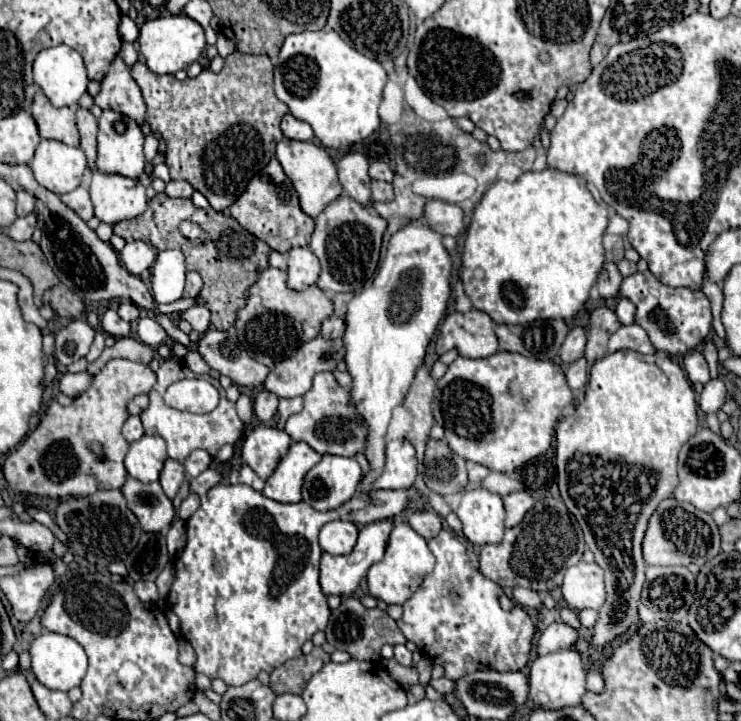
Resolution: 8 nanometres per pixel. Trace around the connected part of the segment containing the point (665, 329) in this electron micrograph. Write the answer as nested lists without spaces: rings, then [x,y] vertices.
[[[650,270],[636,272],[622,280],[620,296],[636,304],[636,324],[640,324],[650,336],[658,352],[670,356],[682,356],[706,340],[712,328],[710,302],[700,290],[692,288],[672,288],[662,284]]]

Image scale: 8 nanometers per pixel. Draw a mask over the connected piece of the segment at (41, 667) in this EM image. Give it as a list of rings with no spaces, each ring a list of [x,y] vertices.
[[[44,632],[42,636],[38,636],[30,644],[30,656],[32,656],[32,672],[36,674],[38,682],[48,690],[68,692],[70,688],[80,686],[88,668],[88,656],[84,648],[74,638],[68,638],[56,632]]]

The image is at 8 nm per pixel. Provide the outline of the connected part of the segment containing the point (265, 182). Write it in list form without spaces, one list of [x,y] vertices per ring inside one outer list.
[[[272,158],[270,164],[256,178],[252,178],[246,192],[230,206],[230,214],[242,228],[282,254],[292,246],[308,246],[308,238],[314,230],[314,220],[300,210],[298,194],[276,158]]]

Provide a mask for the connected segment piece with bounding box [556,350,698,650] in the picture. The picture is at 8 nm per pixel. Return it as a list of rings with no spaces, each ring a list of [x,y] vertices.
[[[618,350],[596,360],[590,370],[584,402],[574,410],[572,416],[562,418],[556,426],[556,468],[560,494],[566,508],[576,516],[584,532],[586,548],[594,552],[596,564],[606,576],[608,598],[600,610],[600,620],[596,622],[592,636],[592,644],[598,650],[602,650],[610,640],[626,632],[628,626],[638,620],[636,610],[646,570],[646,562],[642,558],[644,530],[658,504],[672,496],[678,484],[678,452],[696,432],[696,396],[682,368],[668,356],[644,356],[632,350]]]

